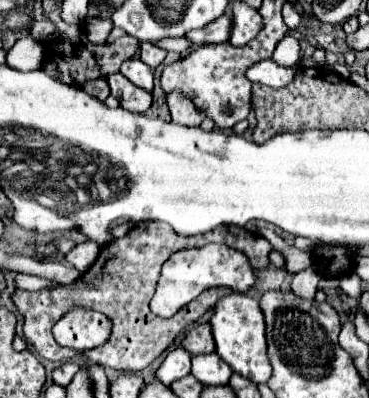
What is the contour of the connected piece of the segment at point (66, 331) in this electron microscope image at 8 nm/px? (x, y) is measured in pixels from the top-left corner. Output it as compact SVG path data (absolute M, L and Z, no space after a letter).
M73 308L53 326L53 336L65 348L87 352L109 340L111 320L95 310Z

